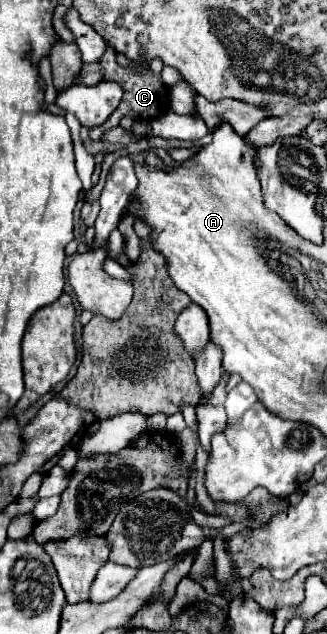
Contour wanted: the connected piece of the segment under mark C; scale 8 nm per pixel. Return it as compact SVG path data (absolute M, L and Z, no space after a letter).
M106 44L106 52L104 52L104 56L100 58L100 66L102 66L102 70L104 70L104 80L112 80L112 82L118 82L118 84L122 84L122 88L124 88L124 98L122 98L122 106L118 106L114 112L112 112L112 116L104 122L104 126L94 126L94 128L90 128L90 138L92 140L100 140L102 138L102 134L104 134L104 130L108 130L108 128L114 128L114 126L118 126L118 122L124 118L124 116L130 116L130 118L140 118L140 120L156 120L156 118L160 118L160 114L164 114L166 110L168 110L168 86L162 82L162 76L160 74L154 74L150 68L148 70L142 70L142 72L132 72L132 70L126 70L126 68L122 68L120 64L116 64L116 50L110 46L110 44Z

